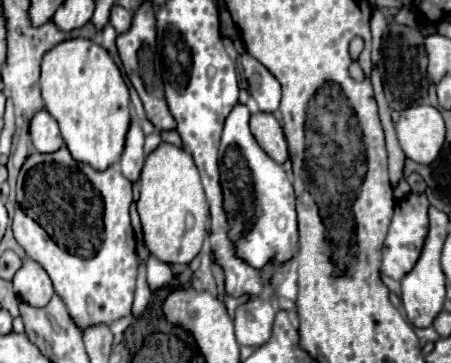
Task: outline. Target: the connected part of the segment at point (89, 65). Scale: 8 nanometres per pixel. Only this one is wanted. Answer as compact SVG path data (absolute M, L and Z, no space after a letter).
M70 38L56 44L42 58L40 88L42 88L44 108L58 120L62 138L74 160L86 162L96 170L106 170L108 166L120 160L124 150L126 130L130 126L130 94L118 66L100 44L88 38Z

